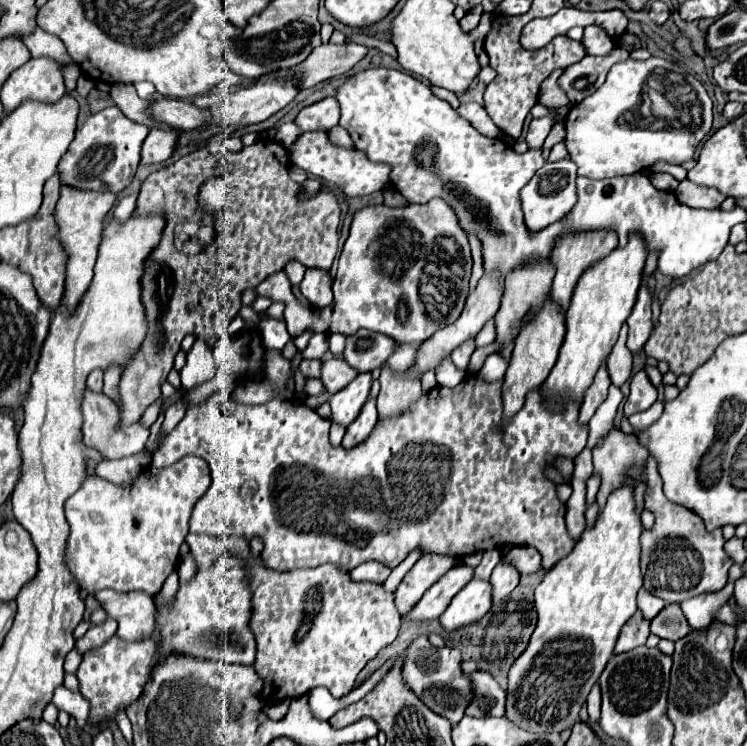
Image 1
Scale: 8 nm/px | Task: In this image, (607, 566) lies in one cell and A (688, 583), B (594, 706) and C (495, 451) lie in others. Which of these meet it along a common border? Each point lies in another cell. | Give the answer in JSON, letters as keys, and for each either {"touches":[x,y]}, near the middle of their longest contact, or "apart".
{"A":{"touches":[639,558]},"B":{"touches":[589,691]},"C":{"touches":[563,556]}}

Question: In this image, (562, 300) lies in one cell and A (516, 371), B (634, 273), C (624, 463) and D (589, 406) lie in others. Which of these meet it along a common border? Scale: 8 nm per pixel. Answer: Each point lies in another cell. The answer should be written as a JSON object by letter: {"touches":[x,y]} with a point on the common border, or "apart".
{"A":{"touches":[556,305]},"B":{"touches":[585,272]},"C":"apart","D":"apart"}

